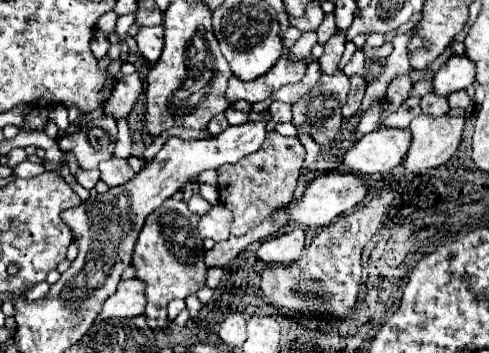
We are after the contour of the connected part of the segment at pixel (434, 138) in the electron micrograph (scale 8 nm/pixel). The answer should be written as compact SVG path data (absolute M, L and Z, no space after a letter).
M421 114L411 122L413 142L403 160L403 168L411 172L423 172L429 168L443 166L461 142L463 116L427 116Z

